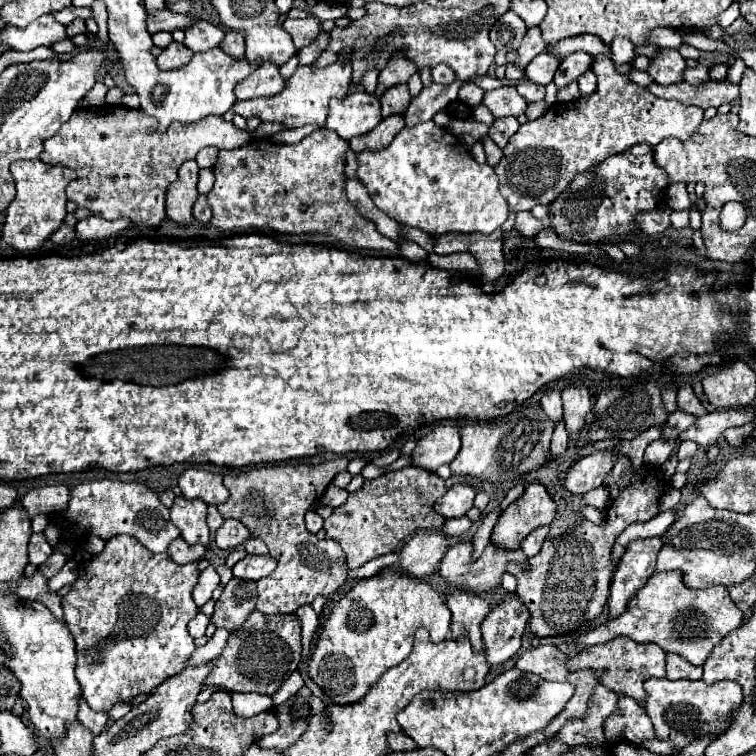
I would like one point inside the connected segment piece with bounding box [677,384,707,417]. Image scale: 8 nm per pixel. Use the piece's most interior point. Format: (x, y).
(686, 399)

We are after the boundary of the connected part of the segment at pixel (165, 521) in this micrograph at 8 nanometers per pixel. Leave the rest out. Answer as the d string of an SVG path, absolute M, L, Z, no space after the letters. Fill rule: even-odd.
M95 480L95 482L83 482L75 488L71 488L71 500L69 500L69 506L63 514L59 516L53 516L53 520L61 526L61 542L59 542L59 550L67 556L71 554L71 544L75 544L77 538L85 538L85 536L99 536L101 540L109 540L113 536L119 536L119 534L127 534L127 536L133 536L137 538L143 546L147 546L151 552L165 552L167 546L171 544L171 540L175 540L179 536L179 528L171 522L169 518L169 508L165 508L157 494L153 490L149 490L145 484L139 484L139 482L121 482L121 480Z

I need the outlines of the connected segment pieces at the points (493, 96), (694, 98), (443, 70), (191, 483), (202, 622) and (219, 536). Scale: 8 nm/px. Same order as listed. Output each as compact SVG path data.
M505 84L497 90L485 92L483 104L489 108L489 112L495 118L519 116L527 110L527 102L523 102L523 98L519 98L519 92L515 90L515 84Z
M653 82L647 88L657 98L665 98L665 100L673 98L673 100L679 100L683 104L695 104L701 110L707 110L709 106L719 108L721 104L731 104L739 96L739 86L729 84L729 82L705 82L699 86L693 86L687 82L663 86L663 84Z
M439 64L431 70L431 78L437 84L451 84L455 80L455 72L447 64Z
M187 468L179 476L179 488L185 498L199 498L207 504L223 504L229 498L227 488L223 486L223 476L199 468Z
M197 614L191 622L189 622L189 634L193 636L193 638L199 638L199 636L205 636L205 628L207 628L207 624L209 624L209 618L205 616L205 614Z
M225 520L225 524L217 530L215 542L219 548L235 548L249 538L249 530L237 520Z

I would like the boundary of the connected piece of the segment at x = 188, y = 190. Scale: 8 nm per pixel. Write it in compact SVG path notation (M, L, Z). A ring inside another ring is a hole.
M189 160L179 168L177 180L167 188L167 216L177 224L189 224L193 220L193 204L199 196L197 174L197 162Z

